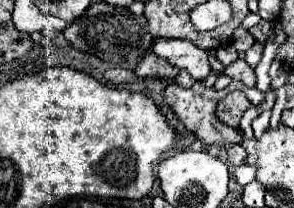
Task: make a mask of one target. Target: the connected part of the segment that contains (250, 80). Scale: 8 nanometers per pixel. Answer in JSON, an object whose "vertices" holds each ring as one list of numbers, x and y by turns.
{"vertices":[[237,59,237,62,229,64,229,66,225,68,225,74,231,76,233,80,243,82,249,87,253,87,256,84,255,70,243,59]]}

